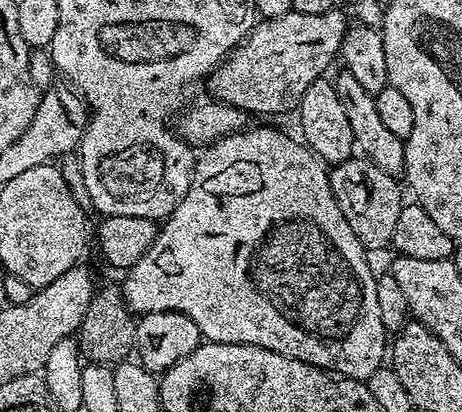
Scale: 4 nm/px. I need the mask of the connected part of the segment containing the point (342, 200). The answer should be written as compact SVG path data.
M361 155L341 161L339 165L329 170L329 175L332 195L340 211L344 211L344 219L348 219L348 227L352 227L352 235L360 239L363 249L373 251L373 249L382 249L385 245L387 248L396 235L396 223L400 219L400 211L404 204L403 186L399 178L380 171L376 163L367 161Z

